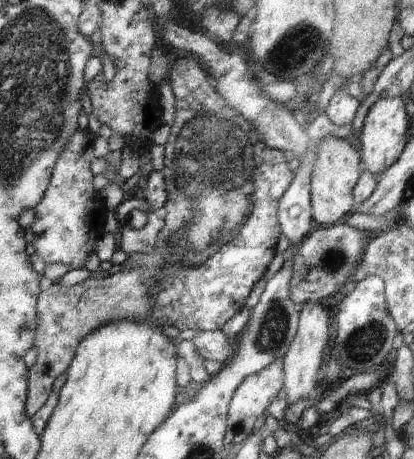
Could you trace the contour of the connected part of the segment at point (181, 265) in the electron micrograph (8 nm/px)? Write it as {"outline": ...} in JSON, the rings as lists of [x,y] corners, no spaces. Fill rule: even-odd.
{"outline":[[[189,58],[173,59],[171,71],[169,74],[169,82],[172,91],[175,95],[175,121],[171,127],[171,134],[165,145],[165,153],[163,163],[165,169],[161,171],[164,175],[166,183],[168,183],[168,192],[170,201],[164,208],[162,219],[166,223],[164,230],[160,233],[155,251],[152,254],[133,254],[129,256],[126,261],[124,269],[118,269],[119,272],[112,272],[110,276],[105,279],[92,279],[81,282],[70,288],[54,282],[46,291],[41,293],[39,303],[37,306],[37,337],[34,344],[38,351],[36,363],[29,369],[29,399],[27,401],[27,413],[32,419],[36,413],[46,405],[53,393],[54,383],[58,377],[64,375],[69,371],[73,365],[73,359],[77,356],[77,348],[81,342],[93,333],[95,330],[102,328],[104,324],[110,324],[115,320],[131,320],[138,324],[149,324],[154,329],[158,330],[166,327],[166,325],[173,325],[176,329],[186,331],[186,329],[195,329],[200,331],[215,331],[220,330],[222,325],[229,321],[242,307],[245,305],[245,300],[248,298],[252,287],[256,281],[260,280],[262,273],[266,271],[268,261],[272,261],[275,256],[276,243],[278,236],[281,233],[277,221],[277,206],[280,197],[284,191],[291,184],[293,171],[287,167],[282,151],[276,149],[269,149],[260,139],[259,133],[255,127],[244,118],[239,112],[228,106],[223,102],[222,97],[218,96],[214,89],[211,88],[208,82],[206,71],[195,60]],[[144,281],[153,282],[154,285],[148,287]]]}

